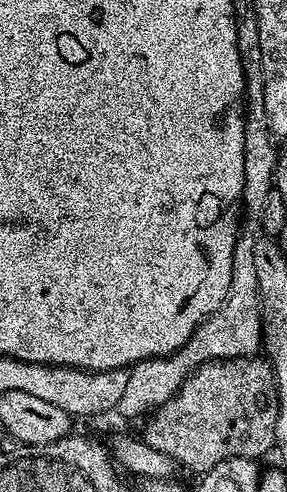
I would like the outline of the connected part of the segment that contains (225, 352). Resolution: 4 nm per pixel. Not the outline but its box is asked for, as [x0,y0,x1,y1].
[116,237,262,418]

